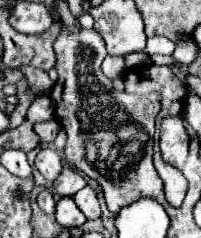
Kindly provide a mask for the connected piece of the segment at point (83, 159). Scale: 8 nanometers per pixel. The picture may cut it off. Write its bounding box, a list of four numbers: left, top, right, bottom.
[50,25,166,217]

